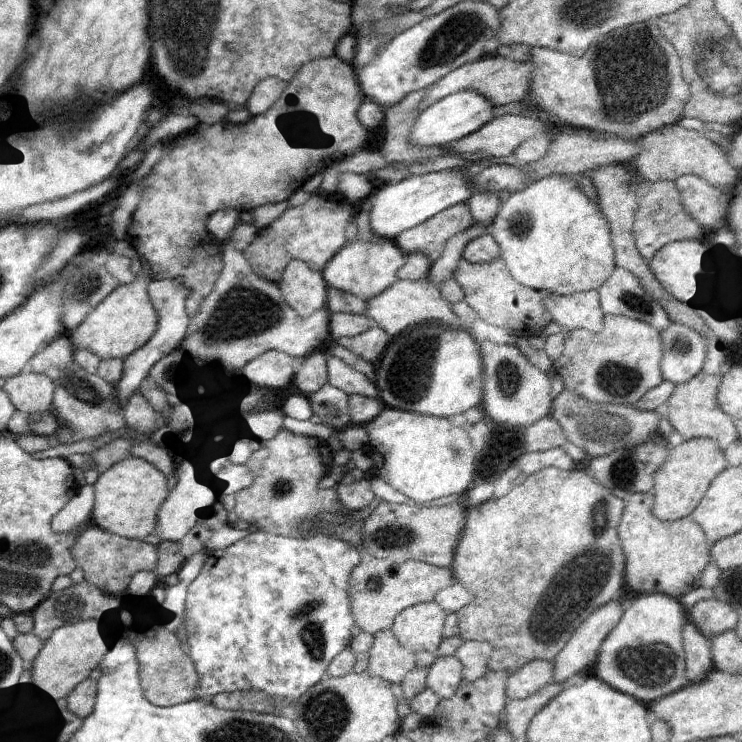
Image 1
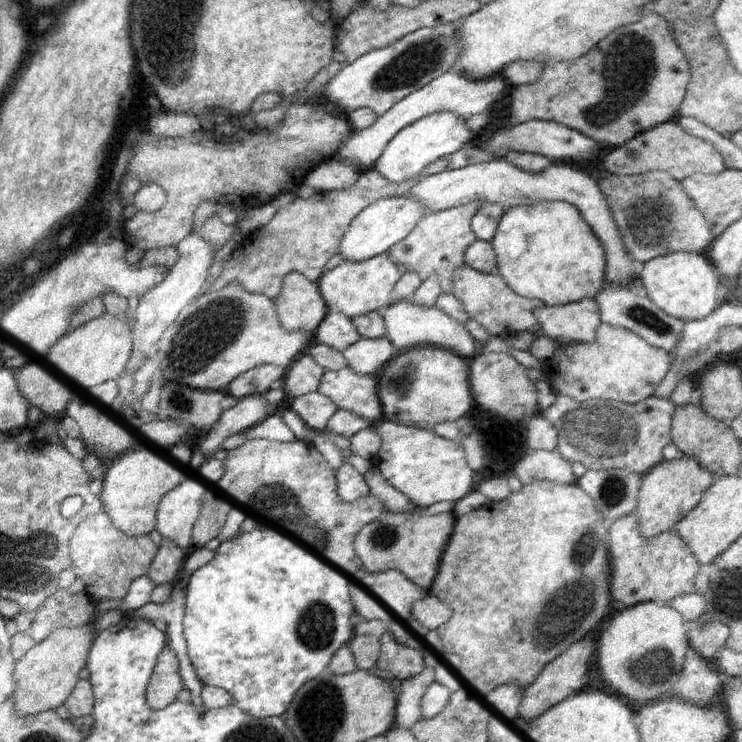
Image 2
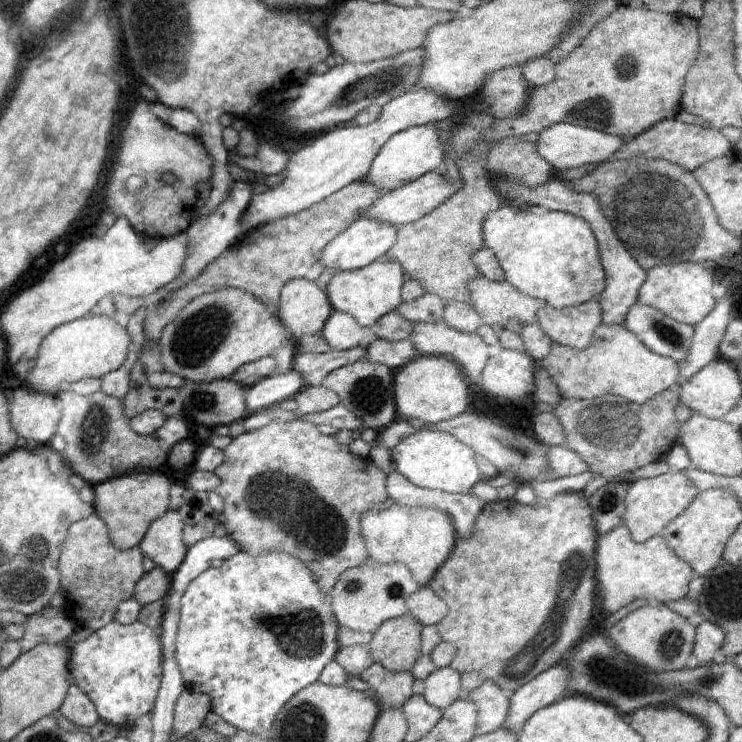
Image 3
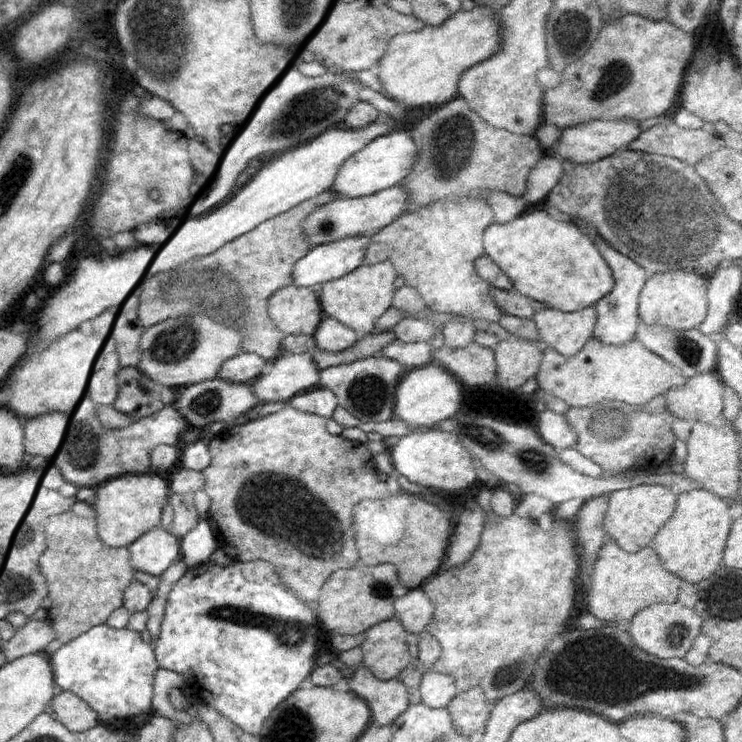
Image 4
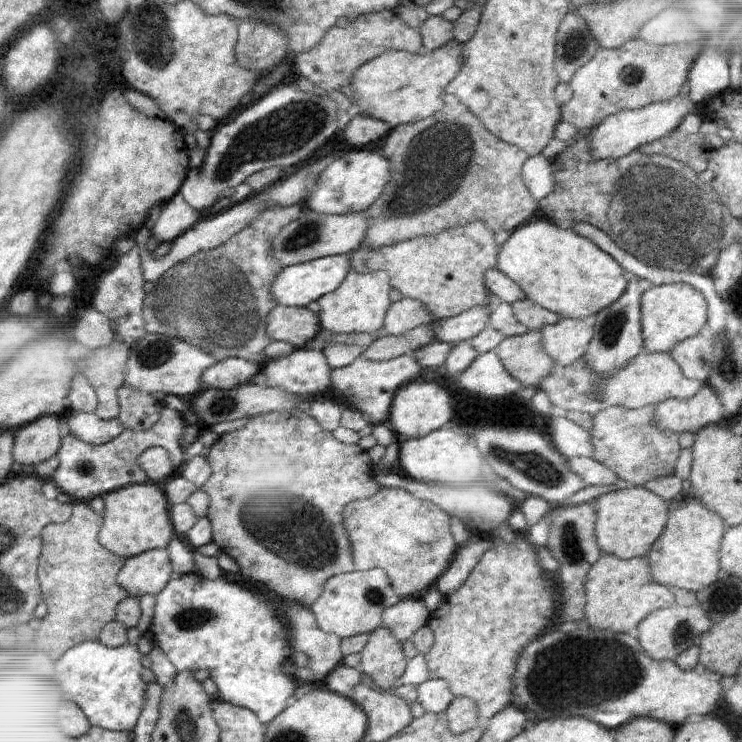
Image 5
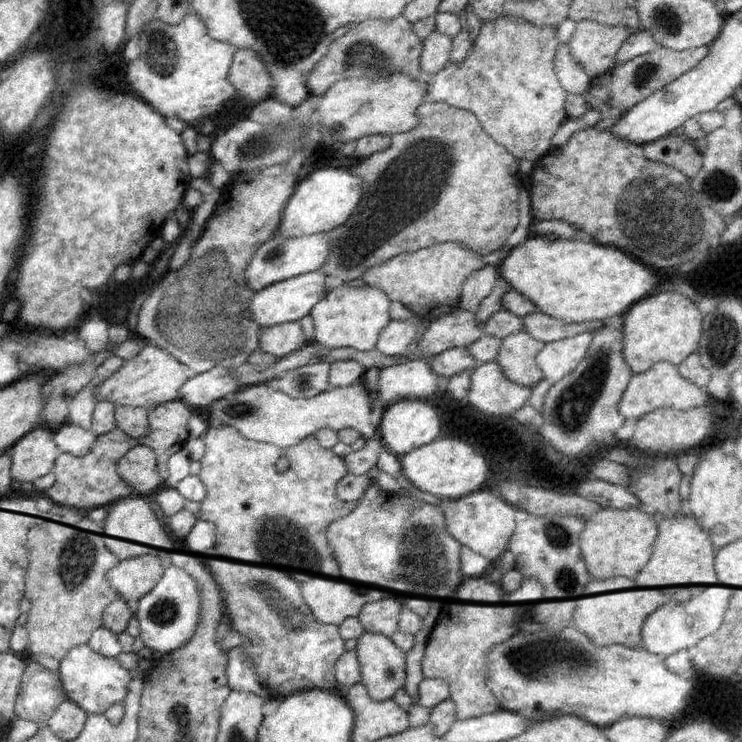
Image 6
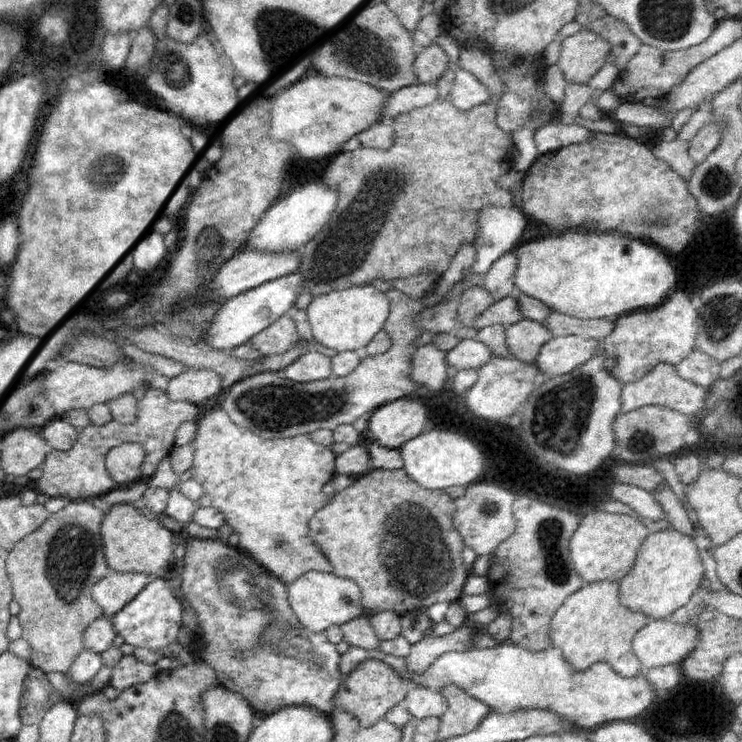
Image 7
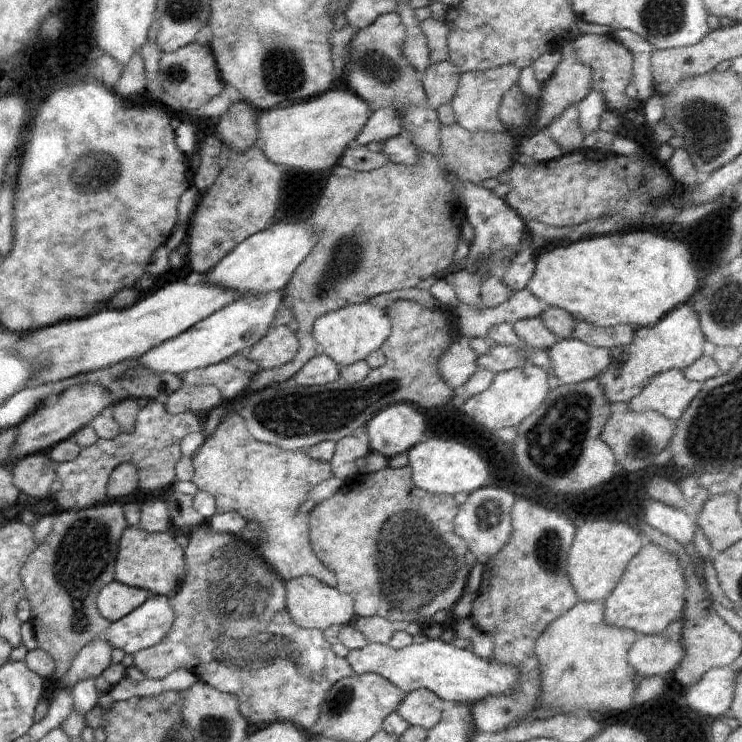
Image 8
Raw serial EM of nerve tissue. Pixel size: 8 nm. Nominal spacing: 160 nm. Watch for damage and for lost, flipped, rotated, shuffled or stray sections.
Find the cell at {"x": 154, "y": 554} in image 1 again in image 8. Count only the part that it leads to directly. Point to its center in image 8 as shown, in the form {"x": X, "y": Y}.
{"x": 62, "y": 579}

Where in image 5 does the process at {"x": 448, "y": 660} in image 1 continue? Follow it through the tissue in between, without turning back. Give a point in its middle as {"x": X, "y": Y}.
{"x": 435, "y": 695}

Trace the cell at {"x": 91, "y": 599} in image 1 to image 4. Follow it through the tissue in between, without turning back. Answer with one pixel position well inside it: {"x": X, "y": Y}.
{"x": 33, "y": 638}

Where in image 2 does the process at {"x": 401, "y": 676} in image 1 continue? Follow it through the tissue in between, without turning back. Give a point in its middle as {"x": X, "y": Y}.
{"x": 406, "y": 662}

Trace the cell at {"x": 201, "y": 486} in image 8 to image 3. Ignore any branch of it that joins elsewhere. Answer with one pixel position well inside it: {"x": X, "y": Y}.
{"x": 286, "y": 471}

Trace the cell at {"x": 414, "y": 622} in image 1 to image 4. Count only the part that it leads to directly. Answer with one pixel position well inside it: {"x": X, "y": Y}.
{"x": 386, "y": 647}

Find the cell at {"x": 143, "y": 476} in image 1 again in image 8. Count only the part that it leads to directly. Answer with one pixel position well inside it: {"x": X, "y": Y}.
{"x": 152, "y": 561}

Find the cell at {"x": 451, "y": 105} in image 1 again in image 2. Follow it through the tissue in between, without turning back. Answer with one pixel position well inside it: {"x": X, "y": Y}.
{"x": 437, "y": 136}

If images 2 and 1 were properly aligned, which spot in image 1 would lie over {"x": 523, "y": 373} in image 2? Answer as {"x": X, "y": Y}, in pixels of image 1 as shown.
{"x": 526, "y": 369}

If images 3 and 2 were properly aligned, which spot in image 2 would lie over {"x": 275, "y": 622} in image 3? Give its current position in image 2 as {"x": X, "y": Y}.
{"x": 281, "y": 614}

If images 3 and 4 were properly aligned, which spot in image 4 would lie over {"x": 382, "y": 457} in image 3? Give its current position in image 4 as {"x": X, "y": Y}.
{"x": 380, "y": 456}

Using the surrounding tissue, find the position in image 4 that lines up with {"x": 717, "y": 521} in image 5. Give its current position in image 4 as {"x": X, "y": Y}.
{"x": 716, "y": 520}

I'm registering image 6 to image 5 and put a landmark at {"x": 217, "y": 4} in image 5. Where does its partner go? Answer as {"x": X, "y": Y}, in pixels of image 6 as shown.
{"x": 217, "y": 6}

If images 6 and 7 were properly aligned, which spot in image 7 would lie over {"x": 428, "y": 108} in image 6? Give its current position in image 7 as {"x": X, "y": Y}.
{"x": 422, "y": 101}

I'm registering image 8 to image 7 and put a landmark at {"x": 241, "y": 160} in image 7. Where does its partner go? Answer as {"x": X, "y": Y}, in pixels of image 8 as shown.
{"x": 250, "y": 168}

